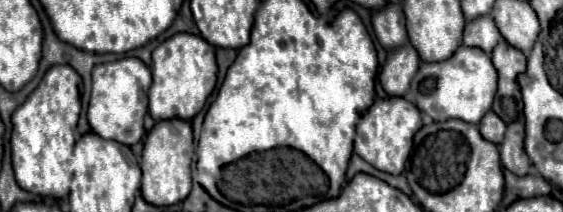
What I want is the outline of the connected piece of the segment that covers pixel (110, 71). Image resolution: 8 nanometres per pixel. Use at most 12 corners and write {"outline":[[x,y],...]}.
{"outline":[[139,58],[93,68],[91,132],[143,140],[151,70]]}

